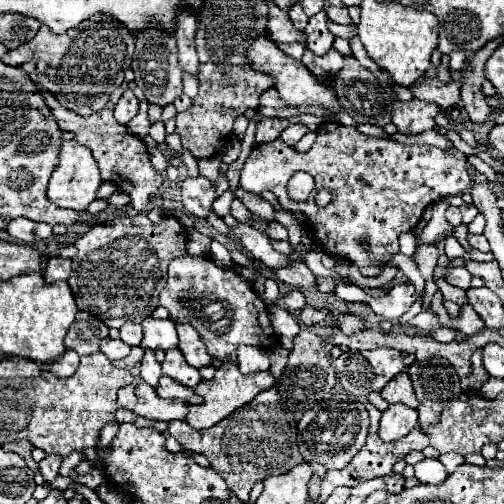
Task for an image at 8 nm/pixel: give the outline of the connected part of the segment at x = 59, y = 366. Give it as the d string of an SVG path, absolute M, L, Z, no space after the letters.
M68 349L60 359L56 359L50 365L50 373L56 375L56 377L70 377L70 375L74 375L74 371L78 367L78 361L80 361L78 353L72 351L72 349Z

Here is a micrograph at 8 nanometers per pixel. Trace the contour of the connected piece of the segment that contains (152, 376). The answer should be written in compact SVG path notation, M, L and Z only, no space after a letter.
M144 351L144 359L140 363L140 377L148 385L156 387L160 375L162 375L162 369L160 369L160 363L154 359L154 351Z

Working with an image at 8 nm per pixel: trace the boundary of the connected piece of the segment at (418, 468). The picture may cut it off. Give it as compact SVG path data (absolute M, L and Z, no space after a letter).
M424 459L414 465L414 477L420 483L442 483L446 479L446 469L438 459Z

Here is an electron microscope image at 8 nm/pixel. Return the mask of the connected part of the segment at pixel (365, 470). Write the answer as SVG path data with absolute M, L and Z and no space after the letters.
M366 403L366 411L370 413L370 433L368 433L368 439L366 439L366 445L360 449L360 453L356 455L356 459L352 459L352 463L348 463L348 467L340 469L340 471L328 471L322 485L320 485L320 501L324 503L328 499L328 495L336 489L336 487L354 487L356 483L360 481L366 481L366 479L376 479L376 477L384 477L384 475L390 475L392 473L392 465L400 459L404 459L410 451L414 449L426 449L430 445L430 439L418 429L414 427L404 439L398 439L398 441L392 441L392 443L384 443L380 437L378 437L378 423L380 423L380 411Z

